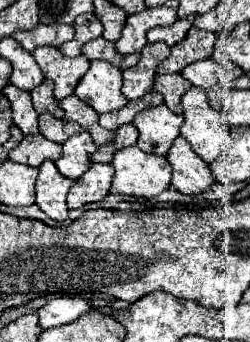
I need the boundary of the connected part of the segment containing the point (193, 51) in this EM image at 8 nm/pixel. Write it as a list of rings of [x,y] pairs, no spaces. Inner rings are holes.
[[[192,26],[192,30],[186,34],[186,38],[182,42],[178,42],[172,48],[172,54],[158,66],[158,74],[182,72],[188,64],[210,58],[214,54],[214,44],[216,44],[214,32],[204,32],[196,26]]]

